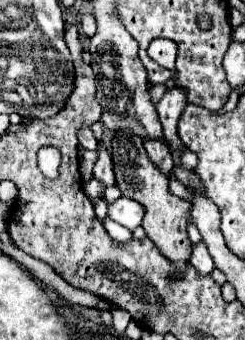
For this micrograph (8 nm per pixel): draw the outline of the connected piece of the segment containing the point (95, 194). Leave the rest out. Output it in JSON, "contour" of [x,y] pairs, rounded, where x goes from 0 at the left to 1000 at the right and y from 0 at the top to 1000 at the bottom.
{"contour":[[[371,526],[355,544],[347,544],[347,568],[355,568],[355,579],[371,585],[371,591],[396,591],[396,585],[412,585],[412,568],[420,568],[420,544],[396,532],[396,526]]]}

